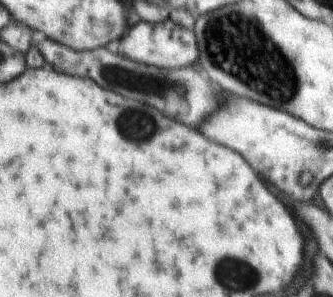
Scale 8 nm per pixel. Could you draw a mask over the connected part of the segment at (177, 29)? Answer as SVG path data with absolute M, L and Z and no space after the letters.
M170 18L161 23L148 23L142 20L135 23L125 36L114 44L113 48L121 56L163 70L185 68L185 66L197 65L198 62L194 30L189 30L171 21Z

